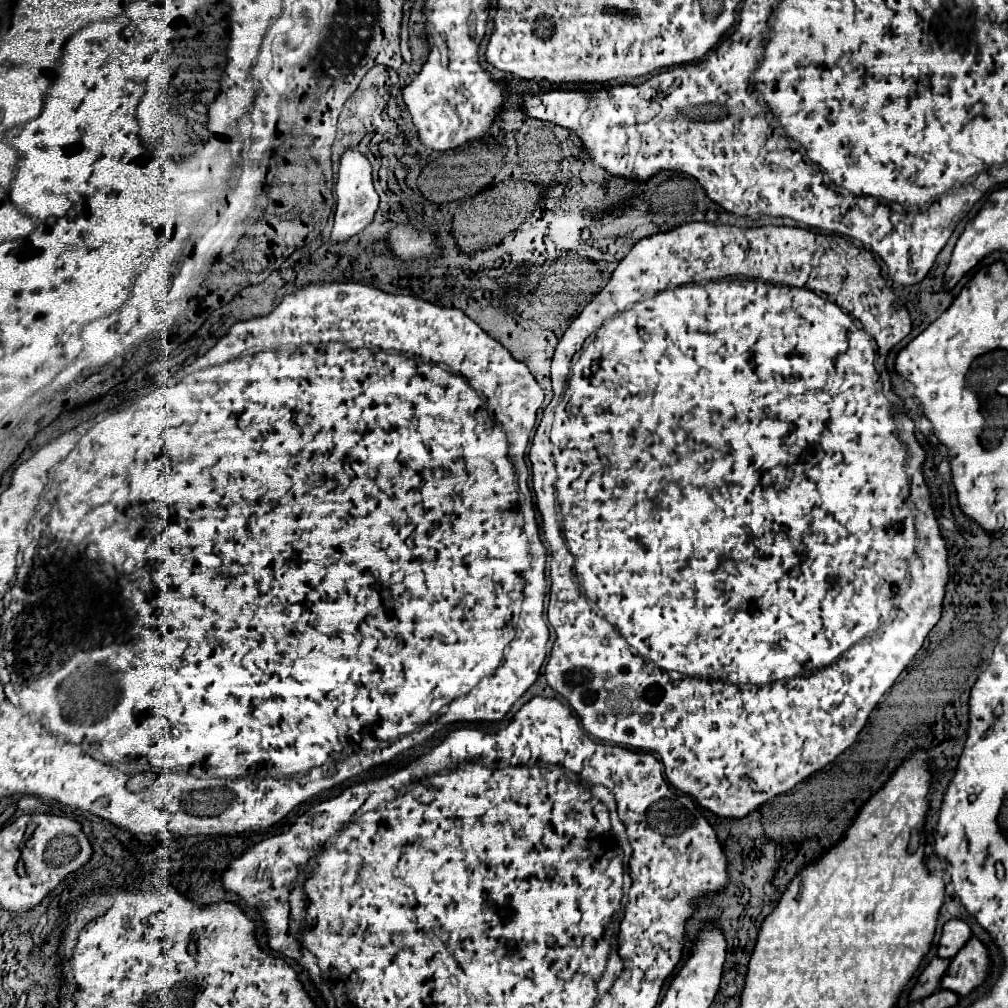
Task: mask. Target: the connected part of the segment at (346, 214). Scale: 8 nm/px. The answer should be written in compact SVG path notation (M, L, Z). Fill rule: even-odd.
M346 150L342 160L340 160L340 170L338 170L338 182L336 182L336 216L334 216L334 228L330 232L330 242L340 244L350 240L352 236L356 236L358 232L362 232L374 218L376 210L378 210L378 194L374 190L372 184L372 168L370 162L364 154L354 152L354 150Z

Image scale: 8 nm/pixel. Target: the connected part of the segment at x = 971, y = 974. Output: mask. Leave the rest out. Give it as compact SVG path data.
M972 936L964 944L964 948L950 960L950 966L940 980L940 988L956 992L958 996L966 996L988 976L988 970L988 950L978 938Z

